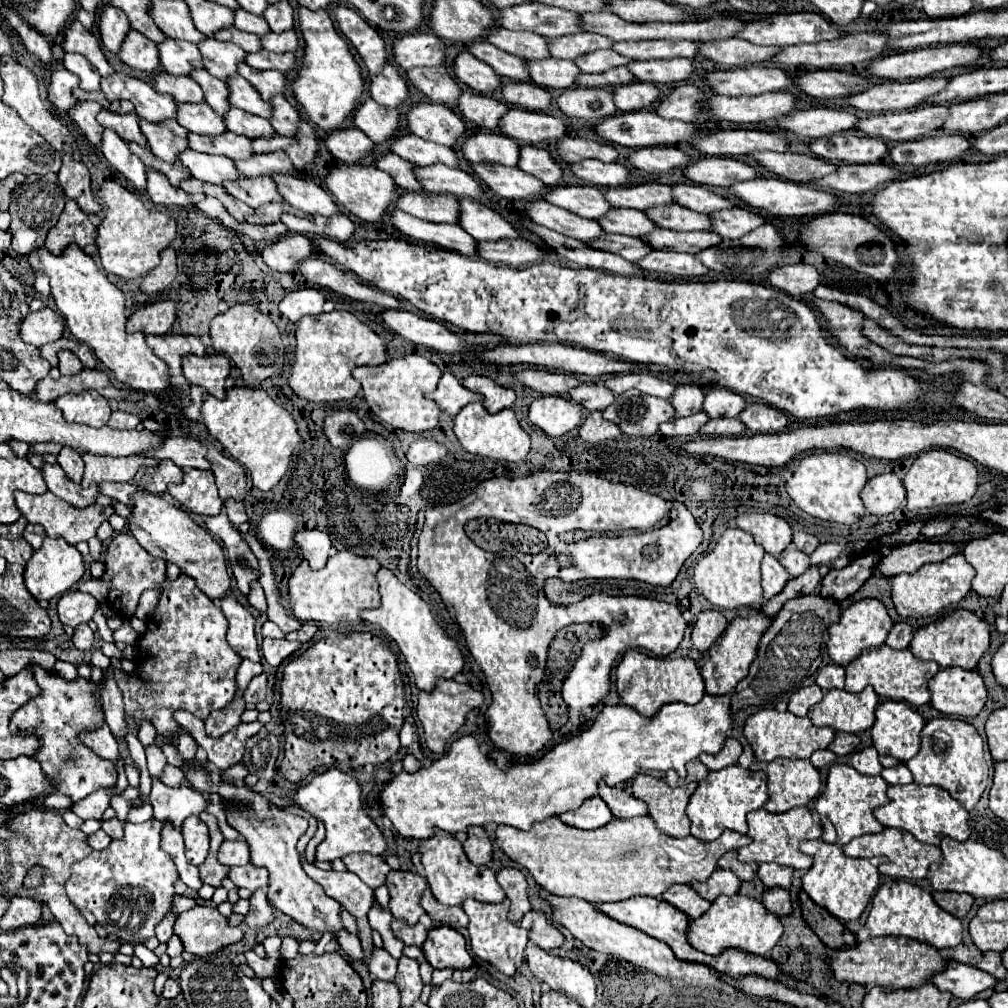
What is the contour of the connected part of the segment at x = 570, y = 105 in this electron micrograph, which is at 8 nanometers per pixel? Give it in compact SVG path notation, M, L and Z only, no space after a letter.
M569 87L557 99L557 107L567 117L599 121L617 113L609 89L601 87Z

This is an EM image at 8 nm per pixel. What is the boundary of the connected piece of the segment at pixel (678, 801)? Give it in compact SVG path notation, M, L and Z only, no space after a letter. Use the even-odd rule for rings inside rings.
M641 773L633 779L631 787L633 787L633 797L647 803L649 815L663 833L671 837L689 835L691 821L685 813L685 807L689 803L689 797L697 789L697 783L671 789L663 779L655 779L651 775Z

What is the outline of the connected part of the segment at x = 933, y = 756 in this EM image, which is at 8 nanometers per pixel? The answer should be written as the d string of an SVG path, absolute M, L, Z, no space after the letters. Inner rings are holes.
M939 717L929 721L921 731L921 753L915 755L907 767L913 773L913 781L919 785L937 785L951 793L955 801L959 801L967 811L971 811L977 801L981 799L987 787L987 763L983 759L983 739L975 731L973 725L951 719Z

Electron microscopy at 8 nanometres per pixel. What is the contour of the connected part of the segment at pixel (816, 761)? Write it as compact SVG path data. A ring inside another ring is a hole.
M823 749L823 751L815 751L813 755L811 755L811 765L815 767L815 769L821 769L821 767L825 767L825 765L829 765L829 763L833 763L835 761L835 753L833 751L829 751L829 749Z

